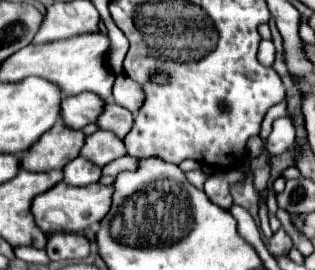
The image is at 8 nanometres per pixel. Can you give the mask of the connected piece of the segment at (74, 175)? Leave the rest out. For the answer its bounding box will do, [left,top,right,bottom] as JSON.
[64,157,100,187]

